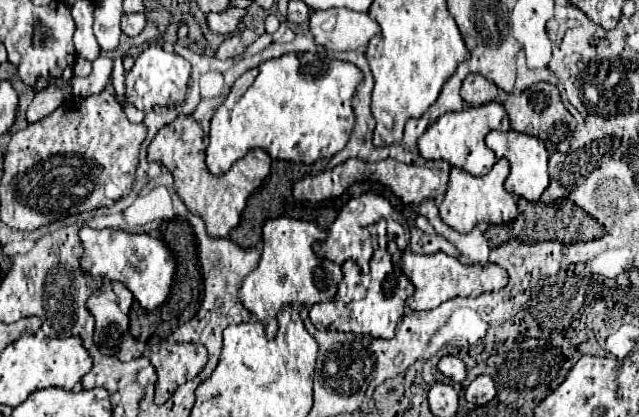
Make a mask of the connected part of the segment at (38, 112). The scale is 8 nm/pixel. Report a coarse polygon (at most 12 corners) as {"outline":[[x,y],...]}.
{"outline":[[47,86],[35,94],[27,120],[55,112],[69,96],[69,86]]}

